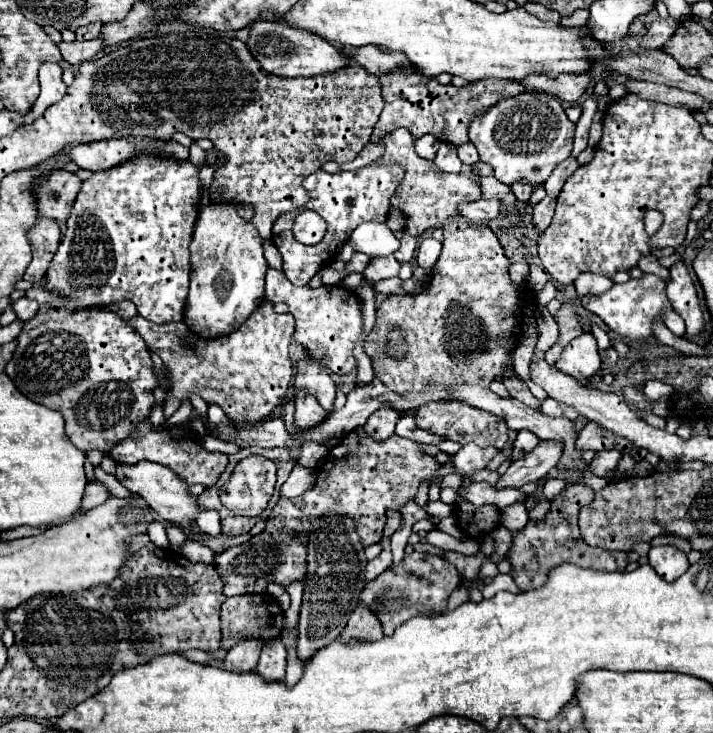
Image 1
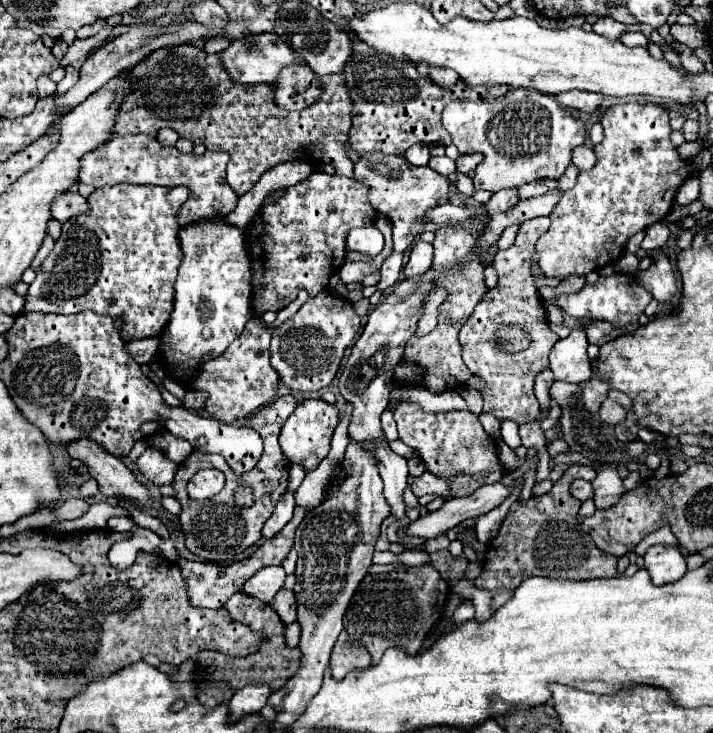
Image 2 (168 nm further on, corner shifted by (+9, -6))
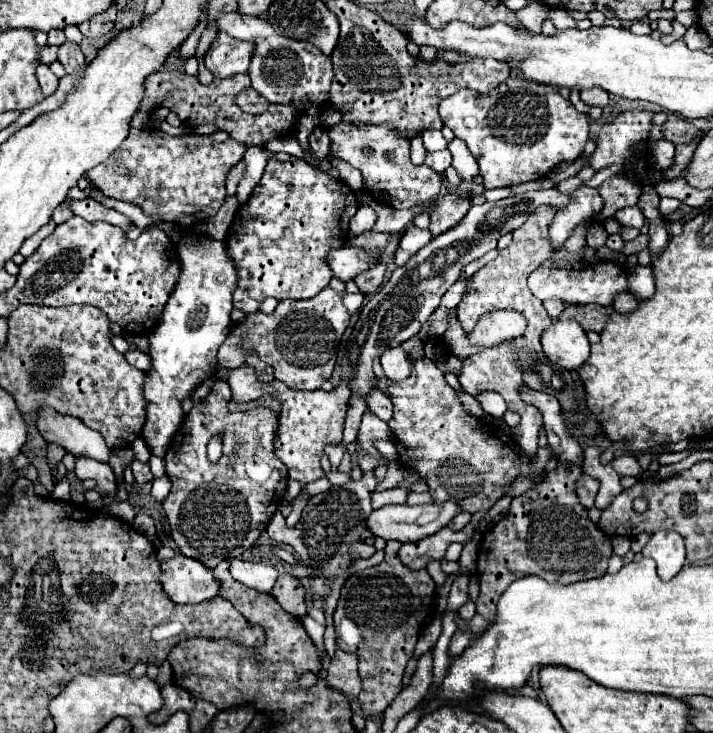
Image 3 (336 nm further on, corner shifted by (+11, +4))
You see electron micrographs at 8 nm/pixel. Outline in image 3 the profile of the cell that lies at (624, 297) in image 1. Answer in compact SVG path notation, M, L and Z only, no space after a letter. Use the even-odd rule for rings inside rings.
M602 261L602 263L592 263L586 269L574 271L574 269L552 269L552 267L538 267L536 271L530 273L528 277L528 287L538 299L562 299L568 305L578 305L578 303L596 303L596 305L612 305L614 295L628 289L626 281L626 269L620 265Z

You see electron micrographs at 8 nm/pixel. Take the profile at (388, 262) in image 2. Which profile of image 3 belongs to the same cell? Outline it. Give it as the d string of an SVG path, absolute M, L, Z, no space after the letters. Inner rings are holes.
M378 263L368 273L362 273L360 277L356 277L354 283L358 285L358 289L360 289L362 295L374 295L380 289L382 281L384 281L384 273L386 273L386 265L384 263Z

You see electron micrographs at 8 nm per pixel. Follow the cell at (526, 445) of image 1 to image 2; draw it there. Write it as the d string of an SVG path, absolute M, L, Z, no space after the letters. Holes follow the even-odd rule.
M504 419L502 421L502 439L504 439L504 443L510 449L518 449L522 445L520 435L518 435L518 425L516 423L510 423L508 419Z

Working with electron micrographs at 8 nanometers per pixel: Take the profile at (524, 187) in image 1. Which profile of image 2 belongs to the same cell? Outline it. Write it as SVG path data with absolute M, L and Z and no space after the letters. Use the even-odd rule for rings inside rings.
M534 181L534 183L526 183L522 187L516 187L516 193L518 193L518 199L530 199L530 197L538 197L538 195L544 195L552 189L556 189L558 183L556 181Z

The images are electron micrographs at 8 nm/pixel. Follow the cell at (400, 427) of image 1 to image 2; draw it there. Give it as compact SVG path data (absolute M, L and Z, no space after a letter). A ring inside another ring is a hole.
M388 409L382 413L382 429L384 429L384 437L386 437L388 441L398 439L398 431L396 431L394 415L392 415L392 411L388 411Z

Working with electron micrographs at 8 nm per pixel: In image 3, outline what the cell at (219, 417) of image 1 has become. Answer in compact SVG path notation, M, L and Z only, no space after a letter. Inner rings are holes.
M130 349L124 353L124 357L126 357L126 361L130 361L130 365L138 367L140 371L150 369L150 357L146 353L142 353L140 349Z

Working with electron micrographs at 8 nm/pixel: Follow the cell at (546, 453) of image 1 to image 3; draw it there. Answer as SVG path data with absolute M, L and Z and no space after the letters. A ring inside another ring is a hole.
M448 501L448 503L428 503L428 505L416 505L416 507L408 507L408 505L386 505L382 509L372 511L372 515L368 517L368 529L372 531L374 537L382 537L384 541L400 541L400 543L414 543L420 541L428 535L434 535L436 531L440 531L442 527L448 525L448 521L460 513L460 507L456 507L456 503Z

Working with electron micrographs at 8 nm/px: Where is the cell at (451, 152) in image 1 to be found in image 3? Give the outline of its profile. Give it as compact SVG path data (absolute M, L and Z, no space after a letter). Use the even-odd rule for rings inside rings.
M442 149L442 151L434 151L434 153L428 153L426 155L426 161L424 161L428 167L432 167L436 173L444 175L444 171L452 165L452 155L448 149Z

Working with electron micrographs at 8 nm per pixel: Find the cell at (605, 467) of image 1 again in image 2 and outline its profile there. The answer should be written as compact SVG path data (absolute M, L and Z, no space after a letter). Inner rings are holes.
M570 465L566 475L558 483L554 483L550 493L530 497L526 503L514 503L510 507L498 535L488 545L484 571L474 581L480 589L494 591L494 609L502 607L514 595L514 589L524 579L534 575L554 579L598 579L618 575L618 557L600 551L584 531L574 529L580 501L570 497L570 479L578 477L592 481L596 477L596 471L594 467Z

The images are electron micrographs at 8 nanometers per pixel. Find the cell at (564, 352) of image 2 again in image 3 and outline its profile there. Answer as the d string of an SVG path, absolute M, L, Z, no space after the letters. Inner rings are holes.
M558 319L542 333L542 349L552 363L572 371L590 357L586 331L574 319Z

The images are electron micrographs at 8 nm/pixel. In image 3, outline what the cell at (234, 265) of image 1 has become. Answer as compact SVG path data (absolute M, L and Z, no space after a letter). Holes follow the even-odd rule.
M182 237L178 243L182 273L162 311L162 317L148 337L148 355L152 367L144 379L146 423L142 439L152 455L164 457L168 441L172 441L184 417L182 401L206 379L218 371L218 347L228 337L232 321L232 289L236 289L236 271L222 241L204 241Z

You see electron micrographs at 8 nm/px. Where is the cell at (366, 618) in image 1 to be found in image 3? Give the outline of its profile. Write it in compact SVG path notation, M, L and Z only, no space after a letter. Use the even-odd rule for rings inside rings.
M336 649L336 655L330 659L326 669L326 683L348 697L358 697L360 677L358 677L356 655Z

